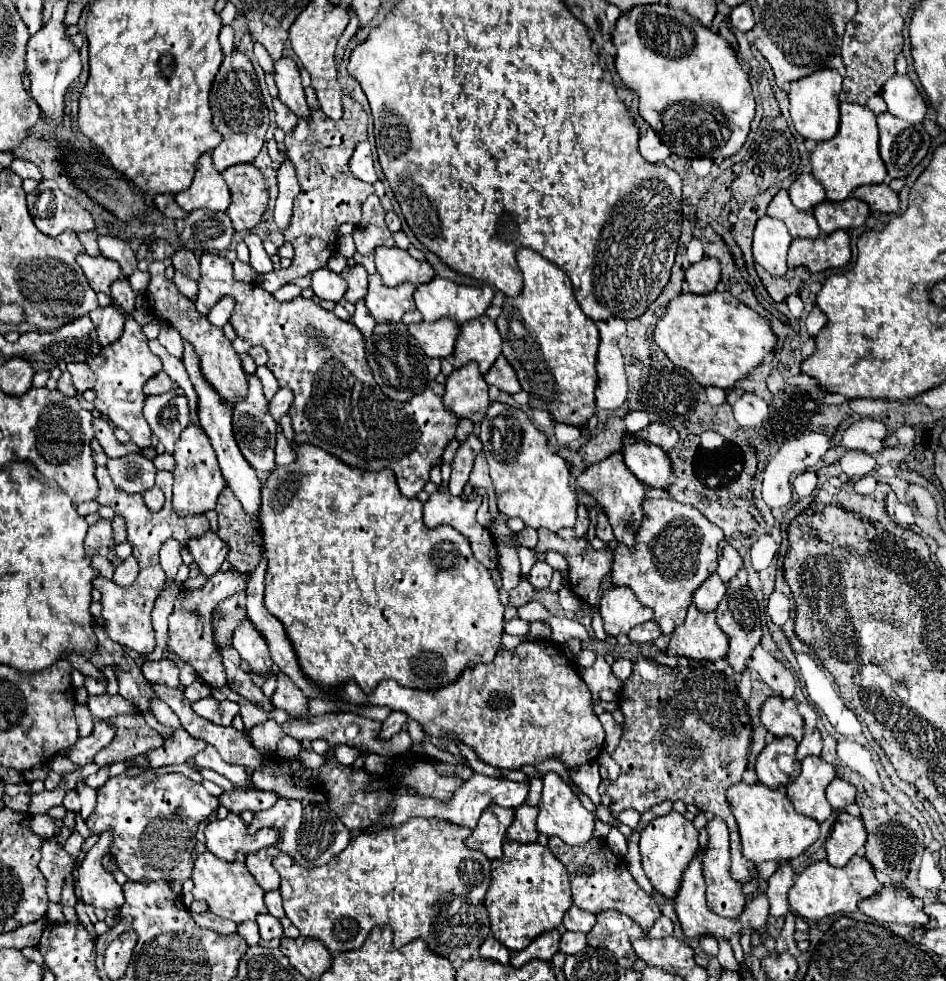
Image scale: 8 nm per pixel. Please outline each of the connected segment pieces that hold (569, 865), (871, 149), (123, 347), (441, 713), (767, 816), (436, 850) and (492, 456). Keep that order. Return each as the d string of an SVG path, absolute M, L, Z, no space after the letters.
M554 836L554 838L550 838L548 848L566 866L566 870L572 878L574 904L578 908L582 908L590 914L600 914L604 910L618 910L622 914L628 914L632 920L636 920L644 932L648 932L654 926L654 922L662 916L658 904L640 886L636 886L636 882L632 880L632 876L628 872L624 858L612 854L606 840L592 838L582 846L568 846L568 844L560 842L560 838Z
M842 102L840 104L840 130L832 140L818 142L810 154L812 174L824 186L826 198L832 202L846 200L854 188L862 184L882 184L886 180L884 162L878 152L878 128L876 116L868 106Z
M126 318L124 324L124 334L120 336L120 340L116 340L110 346L104 346L100 350L98 356L90 356L86 360L86 364L90 366L90 370L96 374L96 398L94 398L94 408L108 416L110 422L118 428L124 428L130 436L132 442L138 448L150 448L152 442L152 432L150 426L146 424L144 416L142 416L142 404L144 404L144 392L142 386L146 380L150 380L152 376L158 374L158 370L162 370L162 362L158 356L154 356L148 348L148 340L142 334L142 326L136 324L132 318Z
M528 640L514 650L498 650L496 658L490 664L476 664L464 670L464 674L456 682L436 692L412 690L398 686L394 680L384 680L372 694L364 694L354 682L348 682L344 688L338 690L336 696L350 704L374 704L400 710L408 714L408 718L414 718L428 736L438 738L438 734L446 734L446 738L452 742L460 740L470 746L484 764L502 770L520 770L528 764L558 760L572 772L578 766L596 760L604 746L604 728L598 716L592 712L592 694L588 686L580 678L574 664L570 664L566 654L552 646L552 642L548 640Z
M738 782L732 788L728 788L726 796L740 828L742 852L754 864L762 864L768 860L790 862L818 840L818 822L794 810L784 786L770 790L760 782L754 786Z
M410 818L404 826L384 828L374 834L362 834L350 840L344 852L320 868L306 870L288 854L280 852L274 858L274 868L280 874L280 894L284 894L284 912L300 930L300 936L320 940L330 952L358 950L374 926L390 926L394 948L422 938L426 946L450 962L468 962L478 954L478 948L490 934L484 896L490 886L490 860L480 852L464 846L470 830L442 822L436 818Z
M502 402L490 404L488 416L480 424L478 438L496 488L500 514L518 516L534 530L548 528L550 532L558 532L560 528L574 526L578 502L568 486L568 464L558 454L550 452L544 432L540 432L522 410Z

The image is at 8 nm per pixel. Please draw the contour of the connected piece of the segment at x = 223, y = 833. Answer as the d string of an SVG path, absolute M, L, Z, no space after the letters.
M228 812L224 820L214 820L206 826L206 848L216 858L232 862L236 852L254 854L264 846L272 846L278 840L278 832L272 828L258 830L258 836L246 832L246 824L236 812Z

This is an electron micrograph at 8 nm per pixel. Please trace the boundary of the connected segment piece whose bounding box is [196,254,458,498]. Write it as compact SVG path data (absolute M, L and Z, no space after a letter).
M204 254L200 258L202 278L198 282L198 300L196 310L200 314L208 314L212 306L226 294L234 298L234 310L230 316L230 324L234 326L236 336L248 340L252 346L262 346L268 352L268 370L276 376L282 388L290 388L294 392L294 404L288 410L294 424L294 444L312 444L318 446L352 468L378 472L390 468L396 474L398 488L404 496L414 498L430 478L430 470L436 462L440 462L448 442L454 438L458 418L444 408L442 396L444 386L438 382L430 382L426 390L414 396L408 402L396 402L384 396L376 380L372 378L372 370L366 360L364 336L352 322L340 320L334 312L328 312L306 300L302 296L290 302L278 302L272 294L262 290L260 286L236 282L232 276L232 262L228 258L216 254Z

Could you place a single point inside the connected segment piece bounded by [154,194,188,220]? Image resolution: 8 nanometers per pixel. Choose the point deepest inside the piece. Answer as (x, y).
(165, 203)

